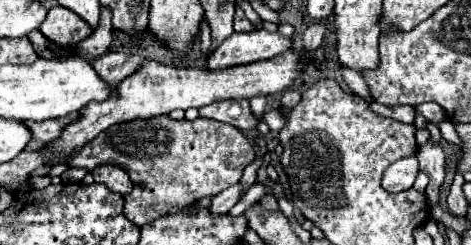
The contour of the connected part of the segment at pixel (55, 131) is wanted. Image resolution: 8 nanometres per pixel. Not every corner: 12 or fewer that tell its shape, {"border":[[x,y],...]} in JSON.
{"border":[[78,113],[50,121],[26,121],[32,133],[26,151],[40,151],[58,139]]}

